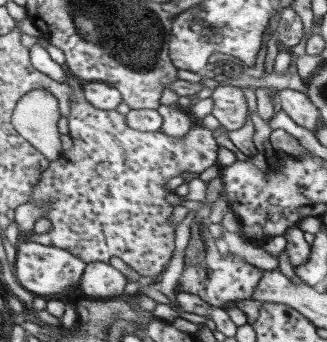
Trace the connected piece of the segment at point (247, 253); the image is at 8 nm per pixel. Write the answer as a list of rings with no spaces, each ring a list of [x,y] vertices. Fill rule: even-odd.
[[[224,230],[221,238],[228,246],[228,252],[241,261],[263,270],[274,270],[278,261],[267,253],[260,245],[245,242],[238,234]]]

